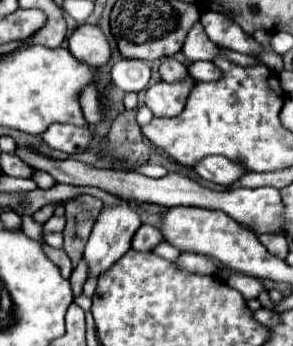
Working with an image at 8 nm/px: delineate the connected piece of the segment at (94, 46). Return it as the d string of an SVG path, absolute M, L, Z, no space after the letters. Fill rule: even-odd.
M79 25L69 37L69 51L91 67L103 67L111 57L111 47L97 25Z

